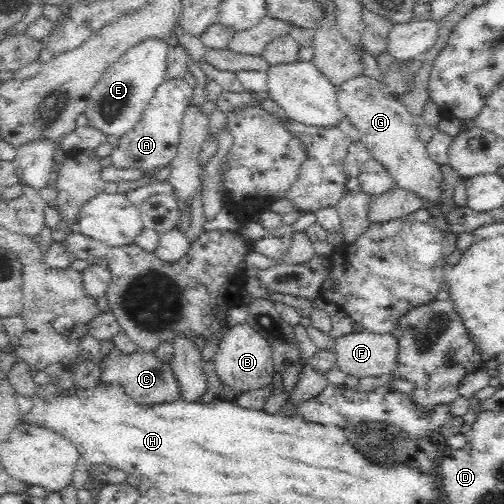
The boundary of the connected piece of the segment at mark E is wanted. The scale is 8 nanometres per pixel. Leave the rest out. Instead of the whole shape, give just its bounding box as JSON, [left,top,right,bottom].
[85,39,169,138]

